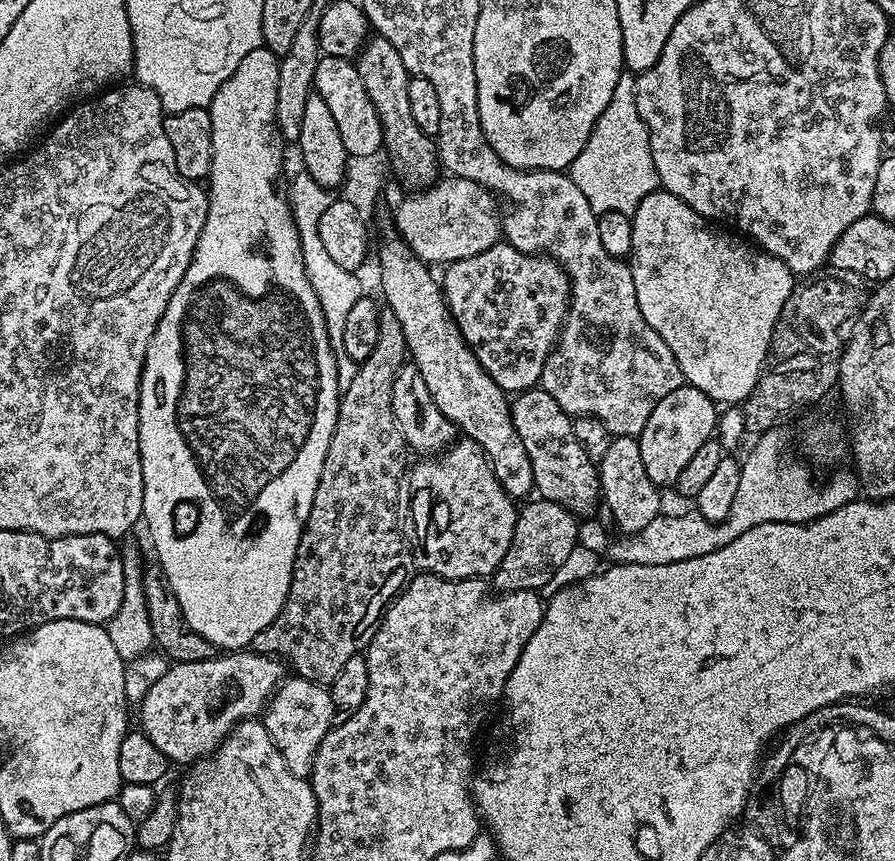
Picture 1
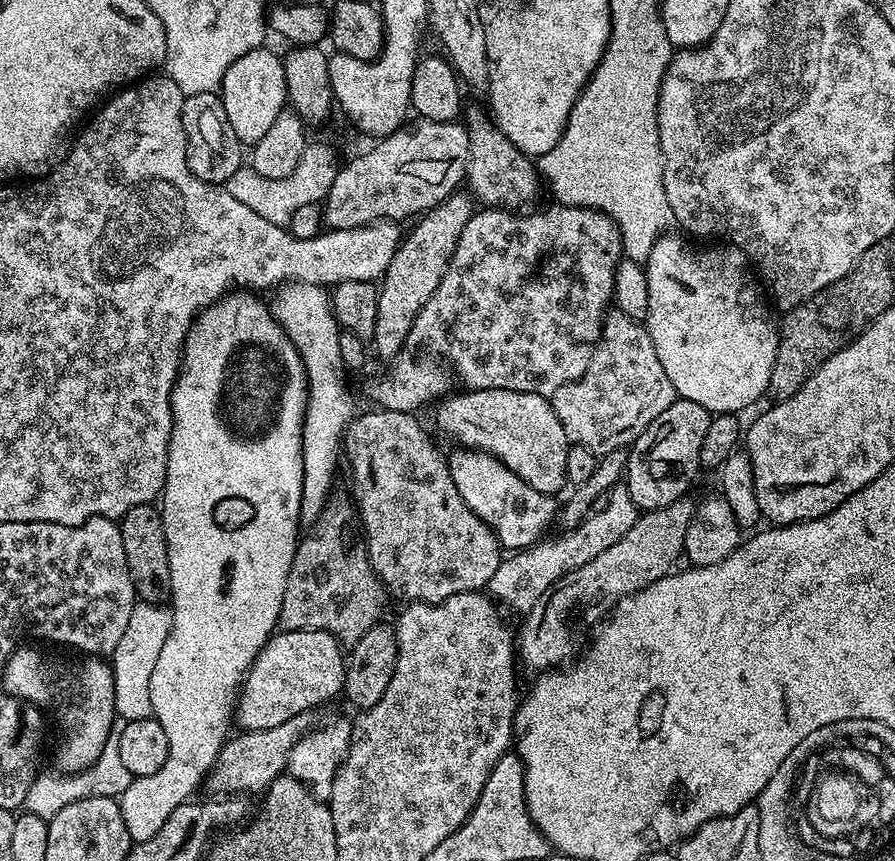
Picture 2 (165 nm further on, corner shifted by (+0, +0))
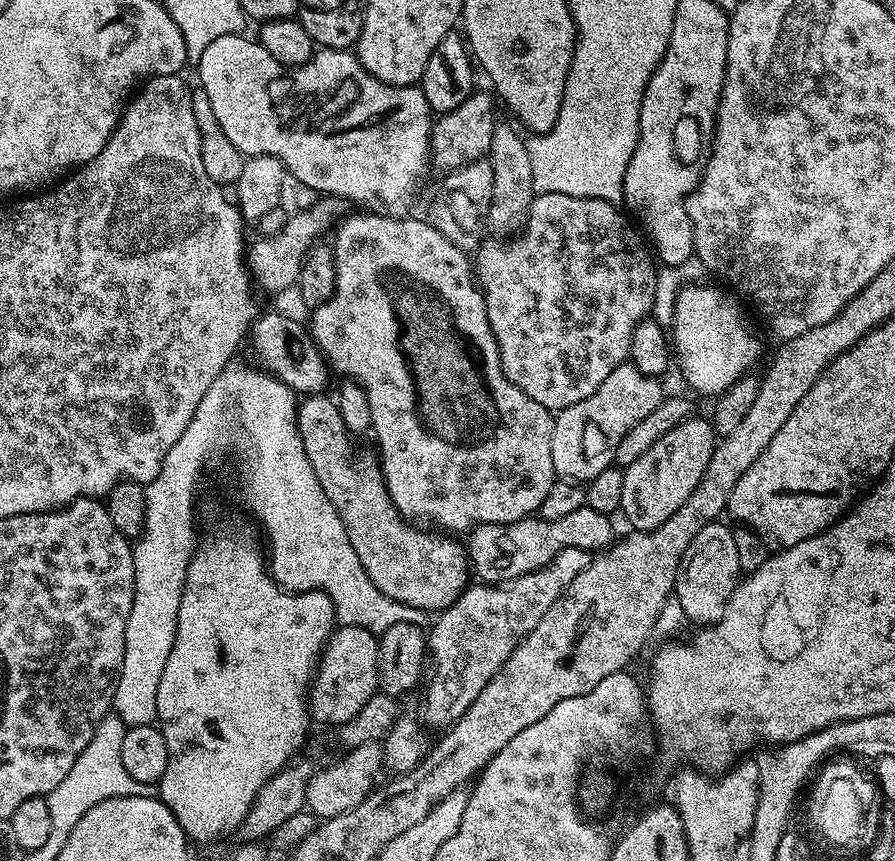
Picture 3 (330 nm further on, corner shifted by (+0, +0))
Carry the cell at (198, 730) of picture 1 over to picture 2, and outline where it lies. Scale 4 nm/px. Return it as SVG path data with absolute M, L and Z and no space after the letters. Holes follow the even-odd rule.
M322 630L277 631L264 644L264 649L256 655L256 661L248 667L248 674L240 685L236 697L234 720L245 732L270 730L281 726L288 718L303 711L319 709L319 704L339 697L344 691L344 666L346 652L339 640Z

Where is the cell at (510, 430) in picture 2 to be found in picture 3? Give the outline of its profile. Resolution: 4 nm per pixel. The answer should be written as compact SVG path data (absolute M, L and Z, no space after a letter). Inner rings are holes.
M368 210L358 212L360 213L357 216L345 215L334 229L330 247L336 271L336 285L329 300L311 309L310 335L329 369L333 373L341 372L341 377L356 380L369 400L372 419L370 432L371 435L376 435L376 444L380 447L378 463L393 506L405 520L417 526L427 525L429 520L432 523L429 525L448 534L464 534L478 524L509 524L515 520L529 519L533 514L539 513L542 498L550 494L550 486L558 479L554 470L554 454L550 454L554 416L546 406L538 406L538 402L534 402L530 394L522 394L522 390L518 390L518 386L514 386L514 382L506 378L498 354L498 342L490 330L486 302L477 285L474 264L469 253L454 246L450 238L442 238L442 234L438 234L438 230L434 230L434 226L429 224L427 219L382 216Z

